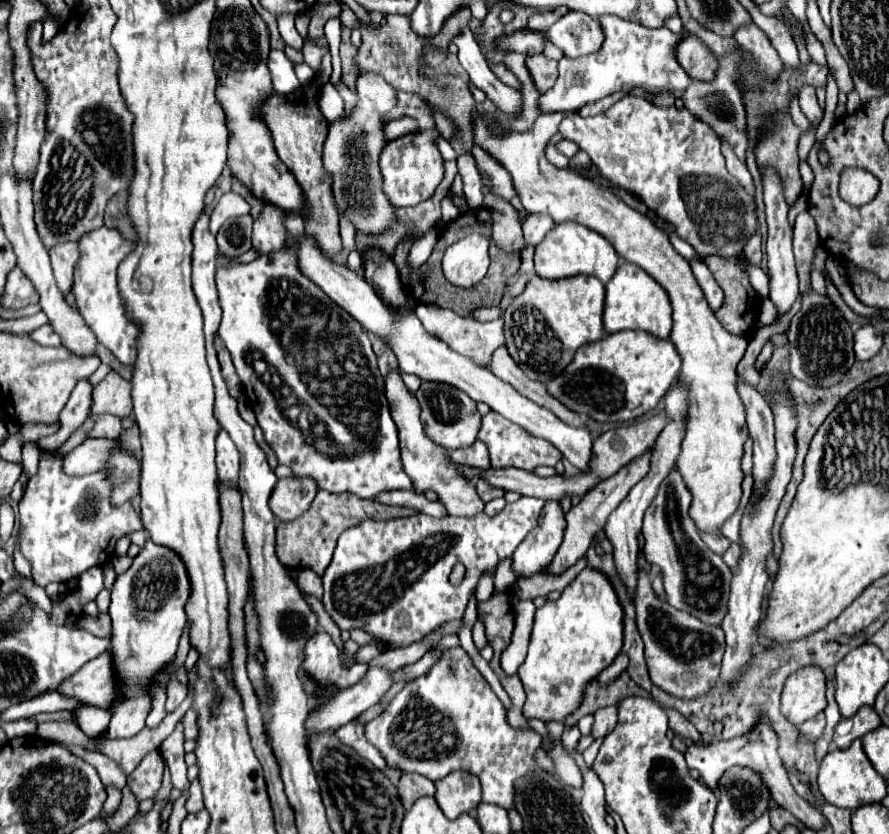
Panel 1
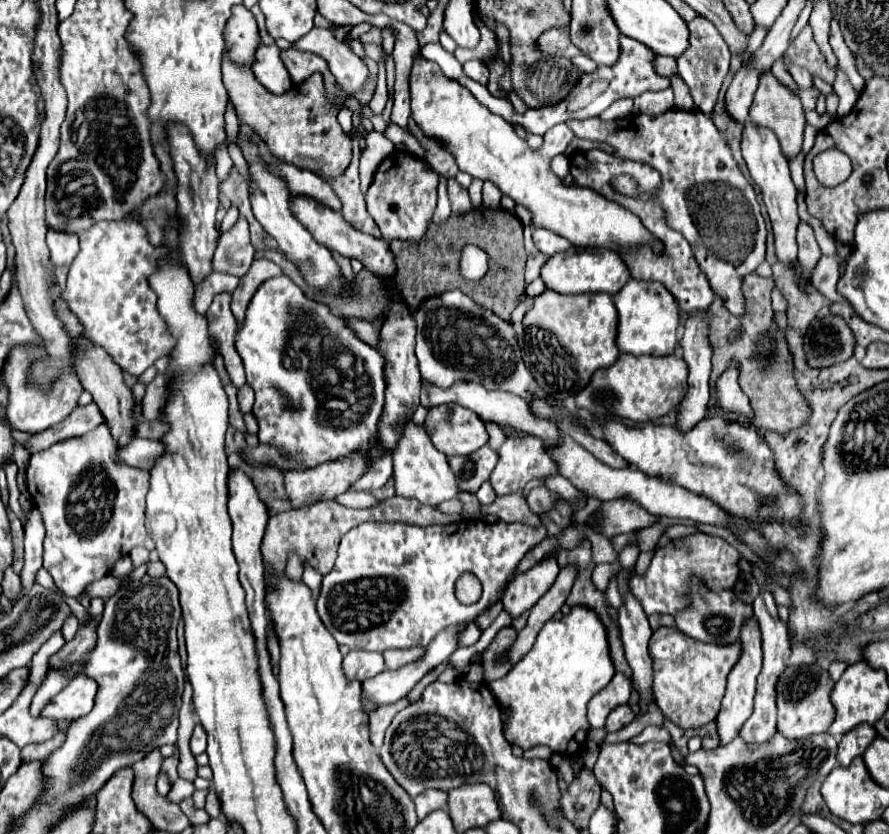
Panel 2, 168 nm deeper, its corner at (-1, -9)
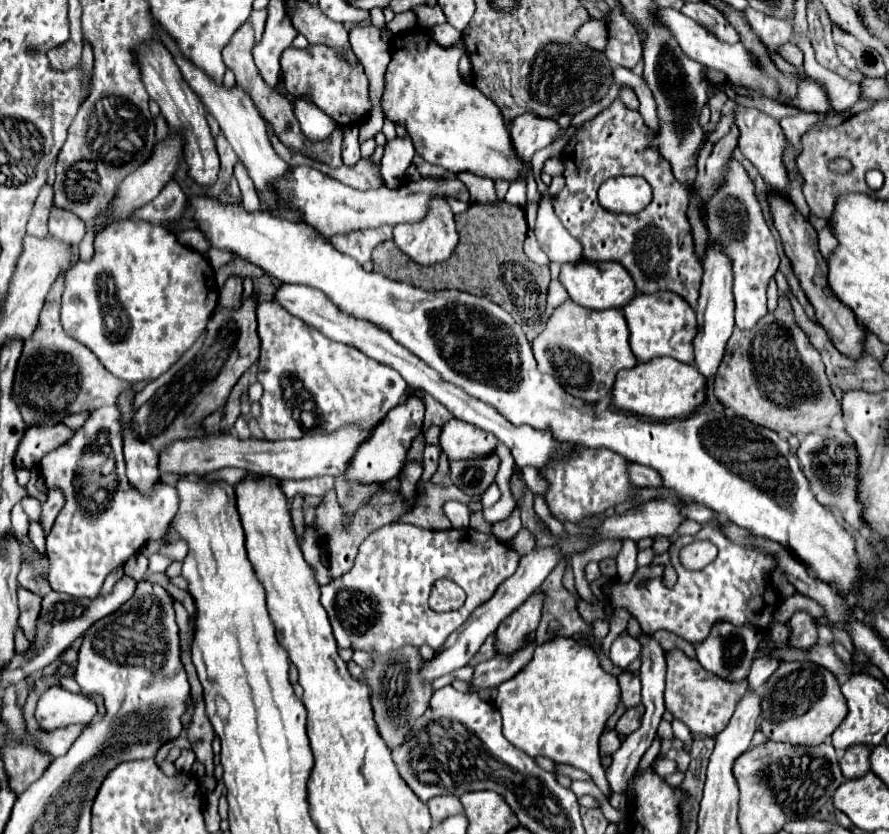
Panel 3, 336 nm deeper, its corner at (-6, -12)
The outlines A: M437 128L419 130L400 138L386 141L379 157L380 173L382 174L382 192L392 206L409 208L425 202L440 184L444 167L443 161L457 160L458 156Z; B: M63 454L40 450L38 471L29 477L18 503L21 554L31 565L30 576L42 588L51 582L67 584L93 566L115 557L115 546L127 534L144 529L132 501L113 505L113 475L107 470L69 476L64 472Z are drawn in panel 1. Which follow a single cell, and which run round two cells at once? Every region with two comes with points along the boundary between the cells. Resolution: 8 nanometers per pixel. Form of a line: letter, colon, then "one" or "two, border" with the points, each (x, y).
A: two, border (440, 134), (434, 142), (443, 160)
B: one

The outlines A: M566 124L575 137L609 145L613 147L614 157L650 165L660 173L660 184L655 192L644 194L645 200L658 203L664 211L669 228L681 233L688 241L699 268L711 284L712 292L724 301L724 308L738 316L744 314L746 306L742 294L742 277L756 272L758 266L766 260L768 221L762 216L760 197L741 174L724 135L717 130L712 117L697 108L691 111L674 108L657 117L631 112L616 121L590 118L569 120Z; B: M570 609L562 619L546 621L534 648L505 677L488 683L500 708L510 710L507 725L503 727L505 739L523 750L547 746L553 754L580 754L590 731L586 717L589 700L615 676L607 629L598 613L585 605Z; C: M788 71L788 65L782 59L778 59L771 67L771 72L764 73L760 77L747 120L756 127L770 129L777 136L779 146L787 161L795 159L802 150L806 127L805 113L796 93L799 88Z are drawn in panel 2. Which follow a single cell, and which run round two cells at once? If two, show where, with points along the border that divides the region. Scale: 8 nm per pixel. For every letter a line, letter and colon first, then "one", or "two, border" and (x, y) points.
A: one
B: one
C: two, border (771, 72), (783, 83), (795, 92)

